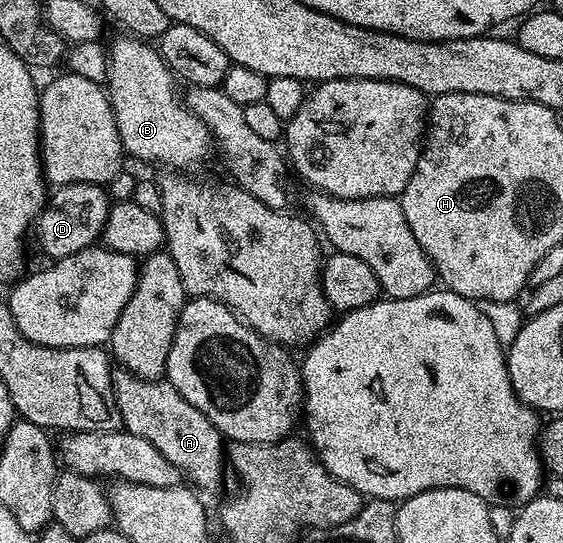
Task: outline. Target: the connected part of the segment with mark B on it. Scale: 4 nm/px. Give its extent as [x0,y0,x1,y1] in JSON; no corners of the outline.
[107,35,214,171]

